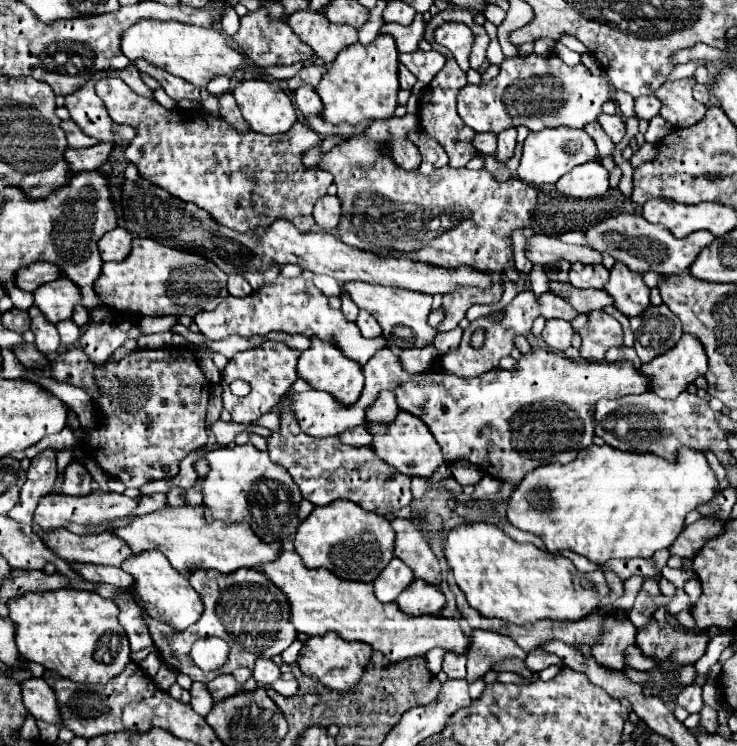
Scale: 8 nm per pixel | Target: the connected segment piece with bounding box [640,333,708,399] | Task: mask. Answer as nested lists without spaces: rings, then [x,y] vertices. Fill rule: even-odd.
[[[684,333],[676,347],[644,363],[640,371],[650,379],[650,391],[662,399],[676,399],[696,377],[708,371],[708,357],[704,357],[702,343]]]

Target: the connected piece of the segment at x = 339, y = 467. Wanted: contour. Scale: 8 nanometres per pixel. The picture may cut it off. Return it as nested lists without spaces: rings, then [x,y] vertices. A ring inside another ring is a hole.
[[[284,405],[282,411],[282,429],[280,433],[272,433],[268,439],[268,455],[276,465],[282,465],[292,475],[302,493],[302,499],[310,501],[312,505],[328,505],[336,499],[348,499],[362,509],[384,517],[394,515],[402,507],[410,505],[412,493],[408,475],[402,475],[400,471],[392,469],[392,465],[380,461],[372,449],[370,457],[366,457],[368,447],[354,449],[342,445],[338,437],[316,438],[302,433],[288,405]]]

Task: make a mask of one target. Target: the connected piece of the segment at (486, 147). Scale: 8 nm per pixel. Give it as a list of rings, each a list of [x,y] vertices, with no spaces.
[[[476,133],[476,139],[472,139],[472,145],[476,151],[492,155],[494,153],[494,135],[492,133]]]

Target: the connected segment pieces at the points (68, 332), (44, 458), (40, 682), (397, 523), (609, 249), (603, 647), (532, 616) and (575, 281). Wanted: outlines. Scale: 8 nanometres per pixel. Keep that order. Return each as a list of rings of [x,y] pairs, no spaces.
[[[70,319],[68,321],[60,321],[56,325],[56,329],[60,333],[60,339],[62,339],[64,347],[70,347],[70,345],[74,345],[80,339],[80,327],[74,321],[70,321]]]
[[[44,449],[38,453],[28,469],[28,481],[22,487],[20,503],[8,513],[8,517],[18,519],[18,523],[32,523],[32,513],[40,501],[40,497],[52,491],[56,483],[56,451]]]
[[[28,679],[22,683],[24,705],[30,715],[46,723],[60,725],[60,709],[56,709],[56,695],[44,679]]]
[[[394,519],[392,527],[396,531],[394,555],[412,569],[414,577],[436,583],[436,575],[440,575],[440,565],[422,531],[408,519]]]
[[[622,213],[622,215],[604,219],[598,225],[590,227],[586,231],[586,239],[592,249],[596,249],[600,253],[610,253],[614,259],[624,261],[636,273],[656,271],[656,273],[664,273],[664,275],[676,275],[676,273],[682,275],[688,271],[688,267],[698,257],[698,253],[706,245],[710,245],[716,237],[712,233],[696,231],[684,239],[676,239],[676,237],[672,237],[672,233],[668,233],[668,229],[664,229],[664,225],[652,225],[642,215]]]
[[[616,615],[608,617],[604,621],[604,633],[602,639],[592,645],[592,655],[598,663],[610,669],[622,669],[624,667],[624,651],[626,647],[636,643],[636,627],[626,617],[620,621]]]
[[[462,523],[448,531],[444,543],[448,565],[454,573],[458,587],[464,591],[472,609],[476,609],[482,617],[504,619],[514,625],[526,625],[540,619],[552,621],[580,621],[594,611],[600,609],[600,601],[610,593],[602,569],[580,573],[574,563],[562,555],[544,553],[542,549],[530,543],[516,543],[508,535],[502,533],[500,527],[492,523]]]
[[[576,263],[570,269],[570,283],[574,287],[604,287],[608,281],[608,269],[604,265],[582,265]]]

